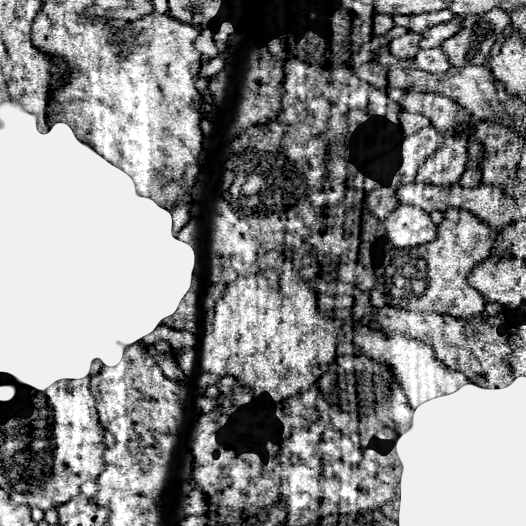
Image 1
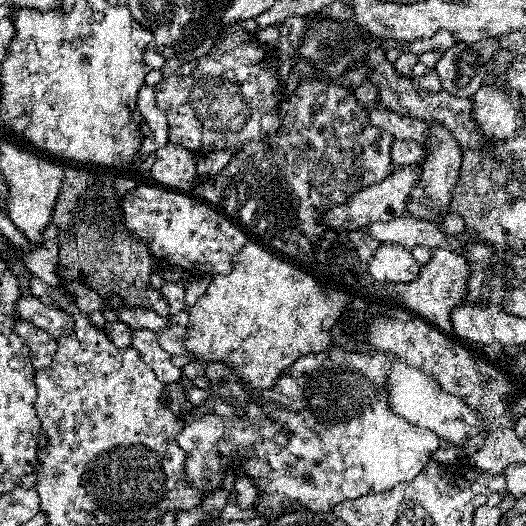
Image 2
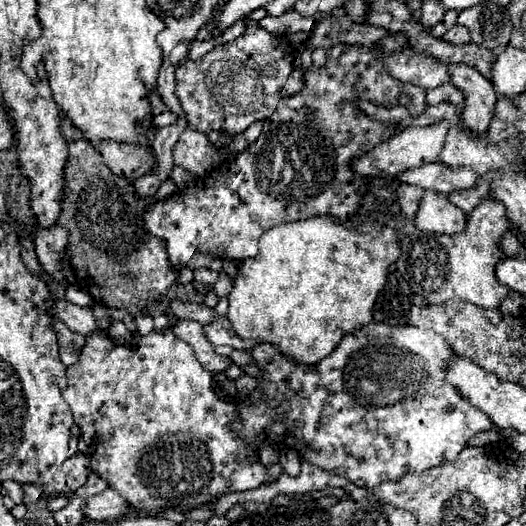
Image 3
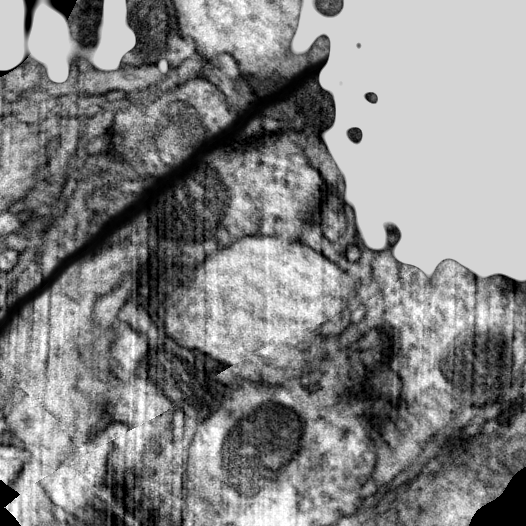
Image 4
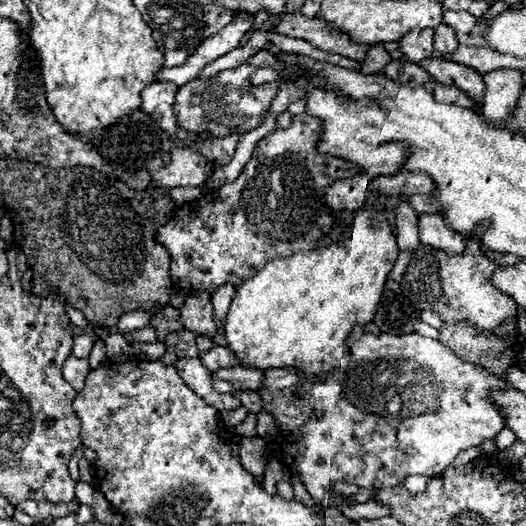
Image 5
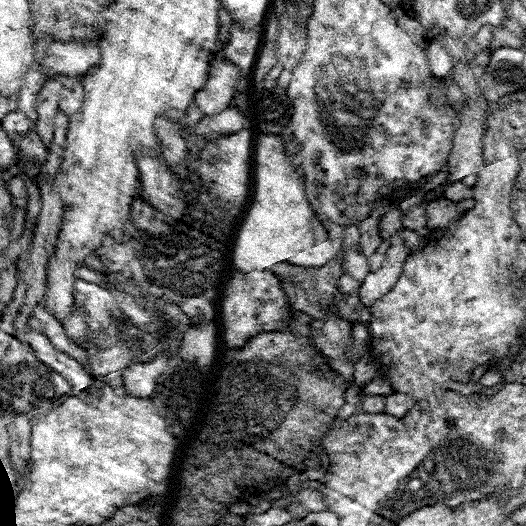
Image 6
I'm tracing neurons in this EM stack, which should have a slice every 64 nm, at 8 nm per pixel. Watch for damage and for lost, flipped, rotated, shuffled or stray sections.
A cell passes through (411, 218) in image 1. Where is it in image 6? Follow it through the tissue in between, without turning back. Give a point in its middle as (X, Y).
(223, 74)

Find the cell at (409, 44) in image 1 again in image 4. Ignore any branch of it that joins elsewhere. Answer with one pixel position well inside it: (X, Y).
(0, 226)

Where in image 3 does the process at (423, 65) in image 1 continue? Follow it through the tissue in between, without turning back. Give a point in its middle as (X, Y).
(459, 35)

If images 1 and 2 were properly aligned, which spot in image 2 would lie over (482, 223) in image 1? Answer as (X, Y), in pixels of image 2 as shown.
(464, 261)

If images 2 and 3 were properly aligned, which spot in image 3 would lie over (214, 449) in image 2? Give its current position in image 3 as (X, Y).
(259, 434)

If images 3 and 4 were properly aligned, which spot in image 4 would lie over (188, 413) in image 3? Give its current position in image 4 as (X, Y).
(432, 332)

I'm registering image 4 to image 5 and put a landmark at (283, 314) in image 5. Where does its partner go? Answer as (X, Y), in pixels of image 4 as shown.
(277, 290)

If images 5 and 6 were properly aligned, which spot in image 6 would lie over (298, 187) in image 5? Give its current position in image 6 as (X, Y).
(170, 241)

